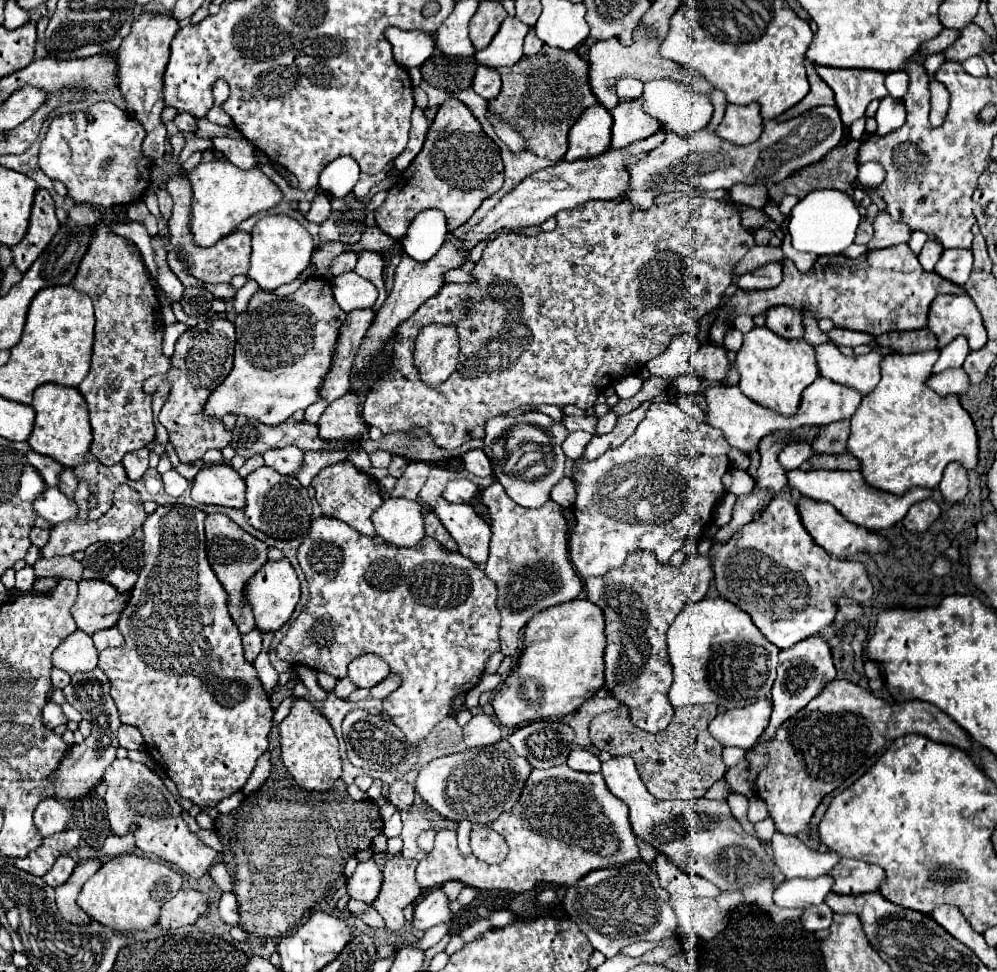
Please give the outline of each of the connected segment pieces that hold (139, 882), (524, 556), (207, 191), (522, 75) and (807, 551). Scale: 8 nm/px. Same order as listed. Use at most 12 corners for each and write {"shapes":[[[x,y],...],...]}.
{"shapes":[[[120,854],[76,904],[118,932],[152,926],[182,888],[170,866]],[[500,482],[484,572],[498,588],[500,652],[582,580],[562,508],[520,508]],[[228,160],[152,162],[152,182],[192,186],[194,244],[212,246],[276,206],[278,186]],[[542,46],[498,68],[488,102],[530,152],[562,160],[596,104],[588,62]],[[796,504],[712,546],[720,596],[780,650],[872,598]]]}

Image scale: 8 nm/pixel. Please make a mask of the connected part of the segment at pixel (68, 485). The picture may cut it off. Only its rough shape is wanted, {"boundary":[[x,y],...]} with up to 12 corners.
{"boundary":[[64,468],[58,488],[74,496],[78,480],[72,468]]}

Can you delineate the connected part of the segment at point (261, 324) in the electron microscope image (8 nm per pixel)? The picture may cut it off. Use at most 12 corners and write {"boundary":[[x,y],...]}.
{"boundary":[[326,280],[256,292],[204,414],[320,400],[346,312]]}

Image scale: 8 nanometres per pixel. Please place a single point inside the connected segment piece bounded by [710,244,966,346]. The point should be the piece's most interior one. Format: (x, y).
(883, 290)

